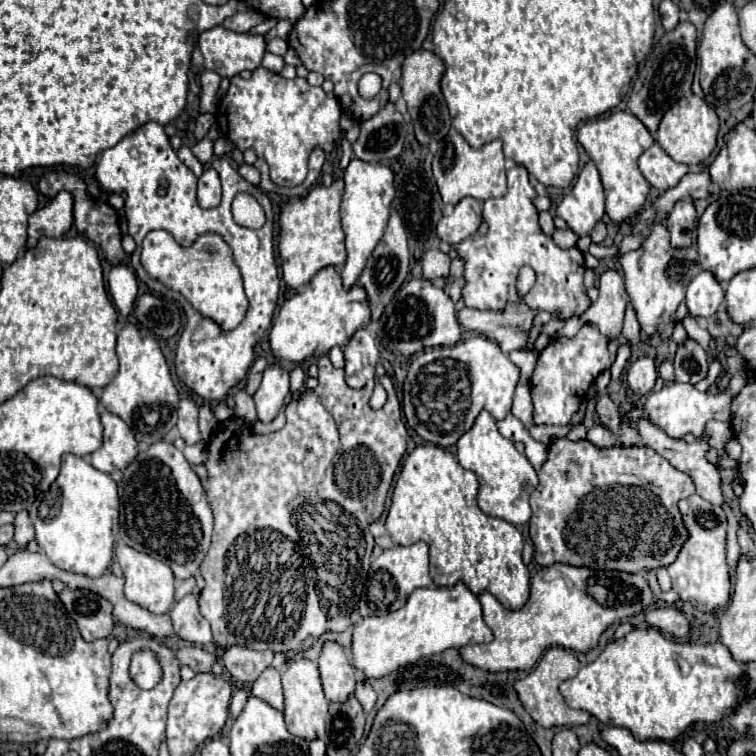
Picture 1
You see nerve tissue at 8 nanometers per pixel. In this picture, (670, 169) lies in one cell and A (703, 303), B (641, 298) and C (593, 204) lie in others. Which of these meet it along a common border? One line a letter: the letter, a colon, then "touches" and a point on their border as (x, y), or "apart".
A: apart
B: apart
C: apart

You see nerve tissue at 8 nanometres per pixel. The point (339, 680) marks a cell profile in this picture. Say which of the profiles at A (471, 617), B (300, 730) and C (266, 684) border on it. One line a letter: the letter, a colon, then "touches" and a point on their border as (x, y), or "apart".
A: touches (352, 663)
B: touches (321, 684)
C: apart

